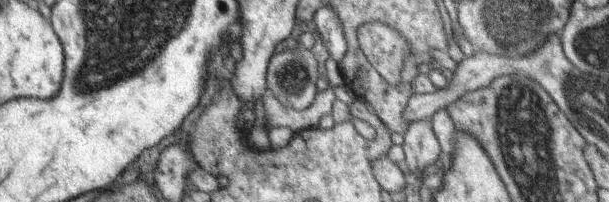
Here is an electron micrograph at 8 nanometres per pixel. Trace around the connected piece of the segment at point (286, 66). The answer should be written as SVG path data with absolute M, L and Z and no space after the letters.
M300 45L273 57L269 63L267 84L282 107L302 111L312 103L316 94L317 64L312 51Z

